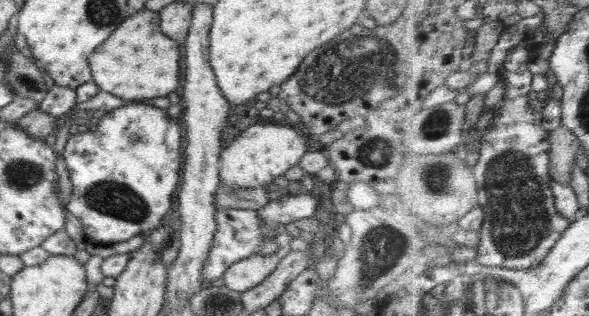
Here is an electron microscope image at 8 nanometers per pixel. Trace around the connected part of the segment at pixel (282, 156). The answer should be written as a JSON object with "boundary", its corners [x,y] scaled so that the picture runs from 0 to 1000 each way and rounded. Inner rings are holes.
{"boundary":[[[489,389],[431,392],[414,408],[380,475],[375,475],[372,560],[392,598],[448,592],[462,570],[508,519],[520,487],[526,443],[521,421],[499,408]]]}

